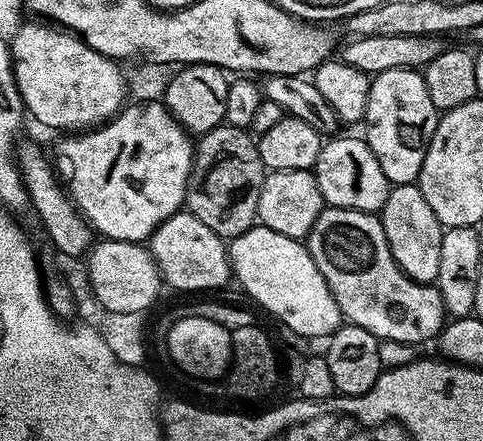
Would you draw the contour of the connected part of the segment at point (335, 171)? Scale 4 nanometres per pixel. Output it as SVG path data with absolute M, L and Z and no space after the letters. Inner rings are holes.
M362 137L334 139L331 143L330 140L323 142L312 170L320 185L323 200L332 207L347 207L353 211L371 213L381 212L392 186L384 177L384 169L380 169L380 161Z

